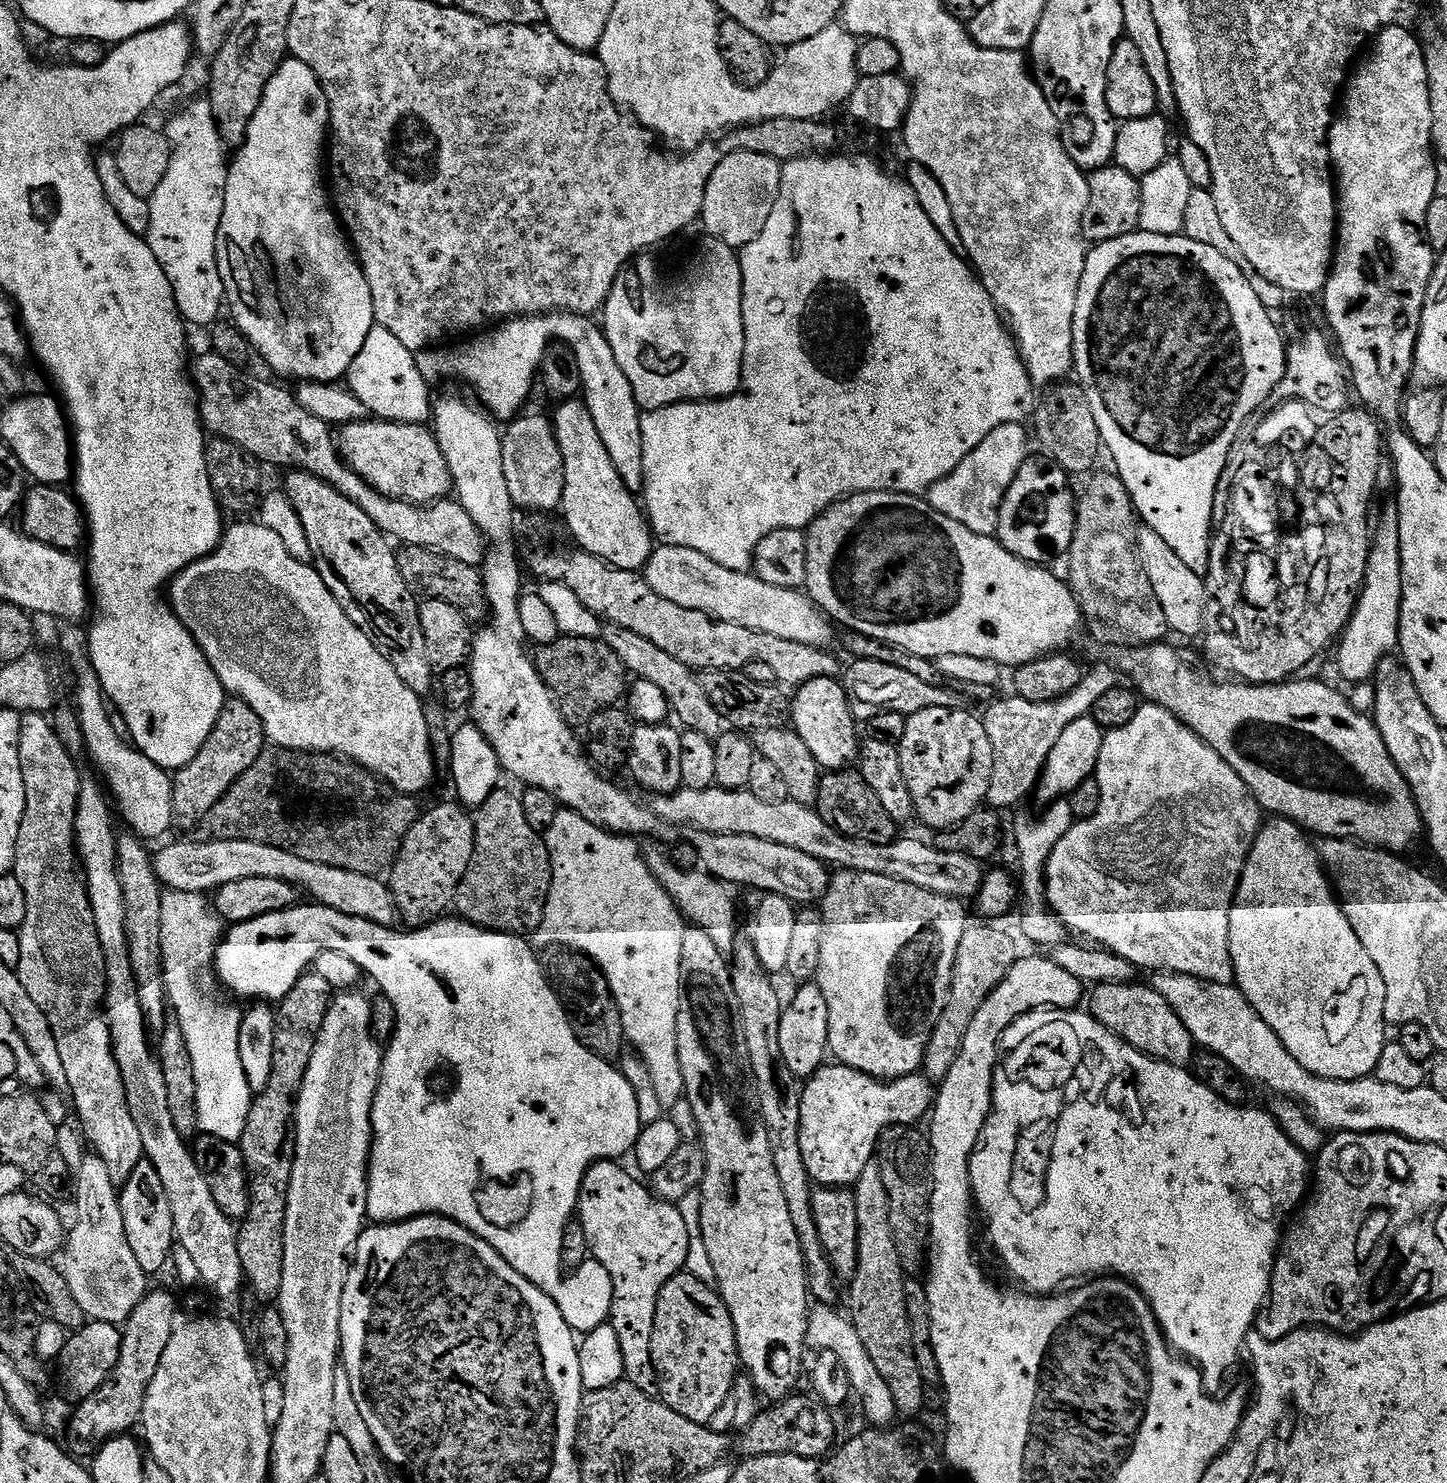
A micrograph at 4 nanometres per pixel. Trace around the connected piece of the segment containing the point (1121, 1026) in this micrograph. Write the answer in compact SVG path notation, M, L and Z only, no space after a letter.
M1129 982L1127 984L1098 984L1091 989L1092 997L1086 1005L1087 1011L1106 1030L1110 1030L1119 1040L1126 1041L1139 1052L1164 1060L1168 1064L1188 1066L1194 1060L1194 1041L1190 1030L1178 1018L1178 1014L1147 983Z

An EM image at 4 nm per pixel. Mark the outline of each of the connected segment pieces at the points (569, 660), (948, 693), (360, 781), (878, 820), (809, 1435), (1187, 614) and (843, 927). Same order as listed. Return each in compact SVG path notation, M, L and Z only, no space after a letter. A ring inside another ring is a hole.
M561 636L554 642L543 645L535 653L534 663L542 682L550 690L560 707L562 718L573 729L583 729L602 710L619 705L625 699L630 684L629 673L625 672L618 654L606 646L603 639L574 638Z
M853 659L851 663L849 668L847 665L843 669L842 683L848 705L857 721L863 722L887 712L897 712L910 717L927 708L963 709L965 707L963 698L958 693L952 692L951 687L926 686L926 682L914 678L910 670L902 670L898 666L890 666L886 662L874 662L873 660Z
M269 747L263 751L257 761L232 786L229 792L218 802L203 821L198 824L200 830L199 839L207 842L210 840L245 840L246 842L262 842L266 846L278 846L288 848L290 854L298 854L298 858L306 858L306 862L318 862L326 866L334 866L342 870L350 870L354 874L366 874L367 876L380 876L391 869L392 863L396 860L398 850L410 830L414 826L417 816L420 815L421 805L416 805L417 797L412 794L399 792L386 781L380 779L367 768L351 763L341 757L322 752L296 752L292 748Z
M832 770L821 775L816 803L814 805L820 817L830 826L834 826L852 840L865 840L875 844L890 844L898 836L898 825L886 814L878 794L866 786L866 782L856 770Z
M793 1394L775 1406L768 1406L765 1412L757 1411L753 1415L740 1436L740 1448L745 1457L801 1456L807 1460L819 1461L820 1456L827 1457L833 1451L832 1439L836 1436L833 1413L827 1407L818 1406L811 1395L800 1395Z
M1144 530L1138 536L1138 548L1142 553L1142 563L1145 572L1148 573L1148 581L1158 598L1162 602L1162 610L1166 614L1166 622L1173 633L1180 636L1199 637L1204 631L1205 608L1208 602L1208 590L1205 588L1205 577L1199 576L1162 538L1158 538L1155 532Z
M840 870L829 879L828 889L818 911L824 929L822 930L822 962L818 966L815 983L819 984L826 997L828 1011L828 1046L831 1055L841 1065L852 1067L862 1074L876 1077L880 1081L899 1080L901 1076L921 1071L926 1045L934 1034L934 1026L938 1026L938 1018L942 1018L942 1010L948 1001L954 964L958 958L958 946L962 943L962 934L970 926L970 920L964 917L965 905L959 900L951 900L948 896L934 894L930 890L922 890L913 884L907 884L894 878L886 878L882 874L866 874L865 872L849 872Z

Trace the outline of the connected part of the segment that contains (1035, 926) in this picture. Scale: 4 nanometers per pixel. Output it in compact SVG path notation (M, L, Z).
M1061 798L1049 803L1044 812L1044 817L1035 824L1028 820L1016 828L1016 852L1020 855L1020 880L1024 883L1022 896L1028 901L1024 904L1024 936L1032 944L1041 944L1044 950L1051 950L1058 944L1065 943L1066 929L1064 923L1058 919L1055 912L1051 911L1046 899L1044 882L1048 871L1048 859L1052 851L1063 836L1069 832L1074 823L1074 817L1067 799Z

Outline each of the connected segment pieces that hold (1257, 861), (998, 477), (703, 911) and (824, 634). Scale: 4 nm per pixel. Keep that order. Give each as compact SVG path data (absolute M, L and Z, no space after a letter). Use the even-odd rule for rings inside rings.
M1293 820L1269 821L1256 835L1230 914L1230 958L1236 971L1235 987L1306 1070L1327 1080L1371 1077L1385 1046L1386 986L1382 974L1358 934L1354 934L1354 926L1350 926L1317 849L1308 841L1311 839L1304 829Z
M1007 424L998 426L998 430L990 430L990 434L986 434L986 438L982 438L966 458L962 458L951 474L928 489L928 505L938 510L938 514L946 514L946 518L962 522L962 526L966 526L966 530L974 530L974 534L995 536L998 514L1010 490L1010 482L1014 482L1018 470L1030 455L1030 432L1026 429L1024 424Z
M652 848L647 850L648 868L656 875L656 881L666 889L670 898L680 909L681 916L689 925L701 928L710 934L714 946L718 946L725 954L731 953L738 943L736 937L736 904L732 901L729 885L724 881L708 875L703 870L687 872L674 866L667 851L659 852Z
M669 544L653 547L652 557L648 559L648 565L642 569L642 575L650 590L654 590L654 594L666 598L666 602L674 602L674 606L698 610L702 614L714 617L715 620L730 622L734 626L746 626L746 630L758 630L762 634L774 634L774 638L786 638L786 642L800 642L802 646L824 650L829 647L828 643L832 640L833 625L803 591L770 586L759 580L751 571L726 570L726 566L710 562L710 558L706 558L706 554L698 554L698 550L686 550L682 546Z

